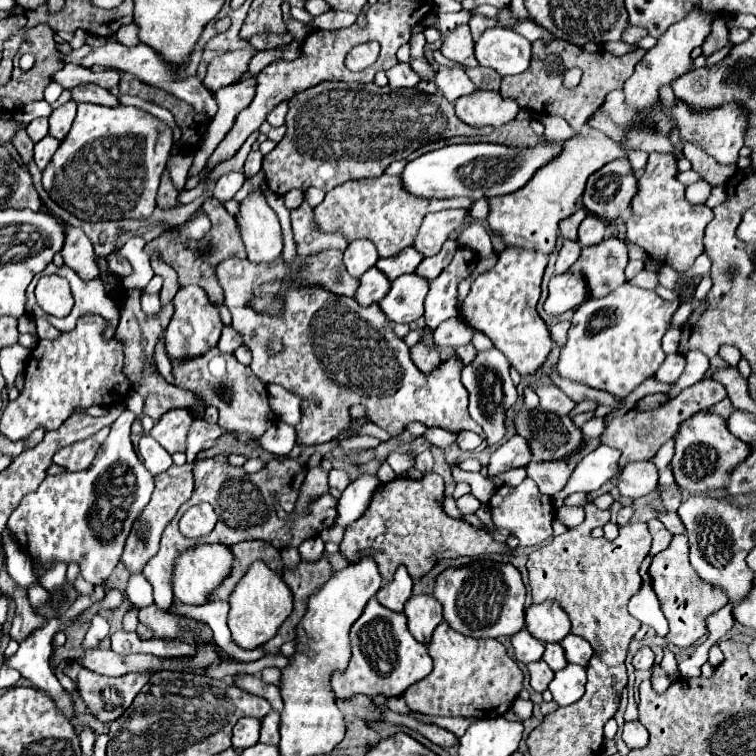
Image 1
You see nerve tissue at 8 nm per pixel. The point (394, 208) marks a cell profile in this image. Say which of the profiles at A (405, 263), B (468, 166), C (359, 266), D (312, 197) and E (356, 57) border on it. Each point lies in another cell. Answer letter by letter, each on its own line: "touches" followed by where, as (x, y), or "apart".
A: touches (395, 254)
B: touches (431, 198)
C: touches (369, 240)
D: touches (321, 201)
E: apart

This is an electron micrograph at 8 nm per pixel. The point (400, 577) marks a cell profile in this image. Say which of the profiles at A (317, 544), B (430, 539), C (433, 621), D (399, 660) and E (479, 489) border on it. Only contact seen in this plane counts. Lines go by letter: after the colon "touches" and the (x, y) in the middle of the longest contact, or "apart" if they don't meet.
A: apart
B: touches (397, 569)
C: touches (406, 602)
D: touches (386, 606)
E: apart

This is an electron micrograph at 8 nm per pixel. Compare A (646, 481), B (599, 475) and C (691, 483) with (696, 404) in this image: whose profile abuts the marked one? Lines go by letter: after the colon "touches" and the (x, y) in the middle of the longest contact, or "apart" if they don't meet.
A: touches (635, 461)
B: touches (615, 448)
C: touches (687, 419)

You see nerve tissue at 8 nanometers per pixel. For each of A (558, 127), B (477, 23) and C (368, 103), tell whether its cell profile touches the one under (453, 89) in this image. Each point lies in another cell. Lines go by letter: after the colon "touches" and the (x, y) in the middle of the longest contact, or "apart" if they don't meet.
A: apart
B: apart
C: touches (445, 97)

